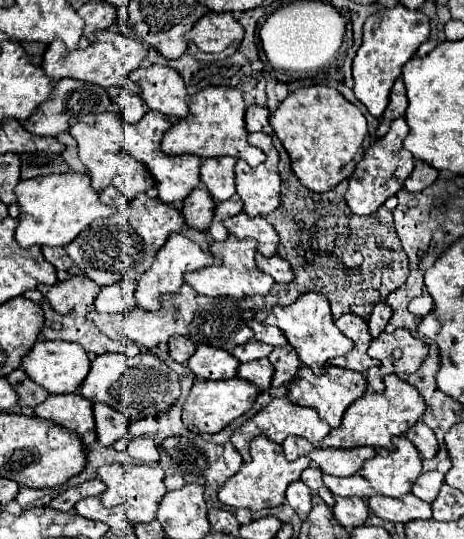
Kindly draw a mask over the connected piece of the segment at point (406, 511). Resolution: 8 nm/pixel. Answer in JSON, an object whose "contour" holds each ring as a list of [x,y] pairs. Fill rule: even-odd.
{"contour":[[[412,493],[404,495],[404,497],[370,497],[368,499],[368,507],[372,509],[374,515],[378,515],[380,519],[392,521],[392,523],[408,523],[414,519],[430,519],[432,517],[432,509],[428,503],[424,503],[422,499],[414,497]]]}

